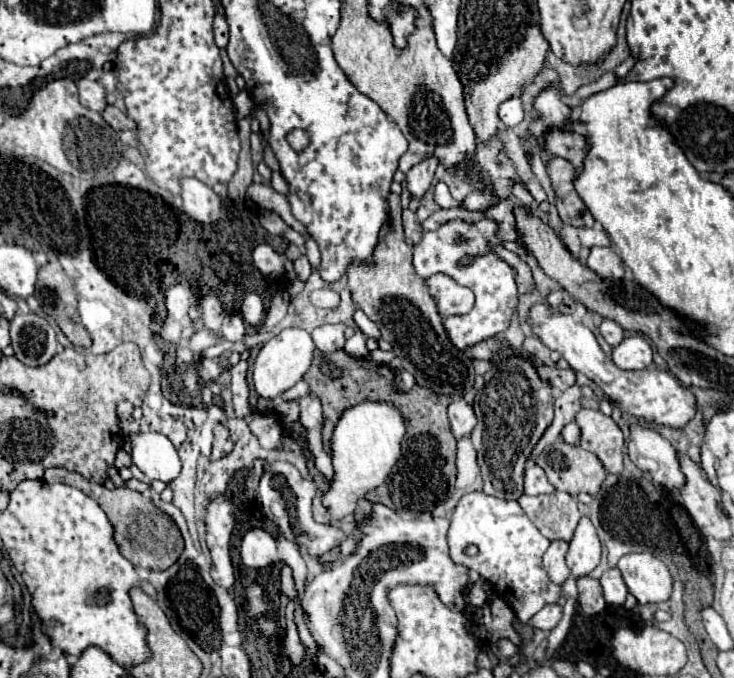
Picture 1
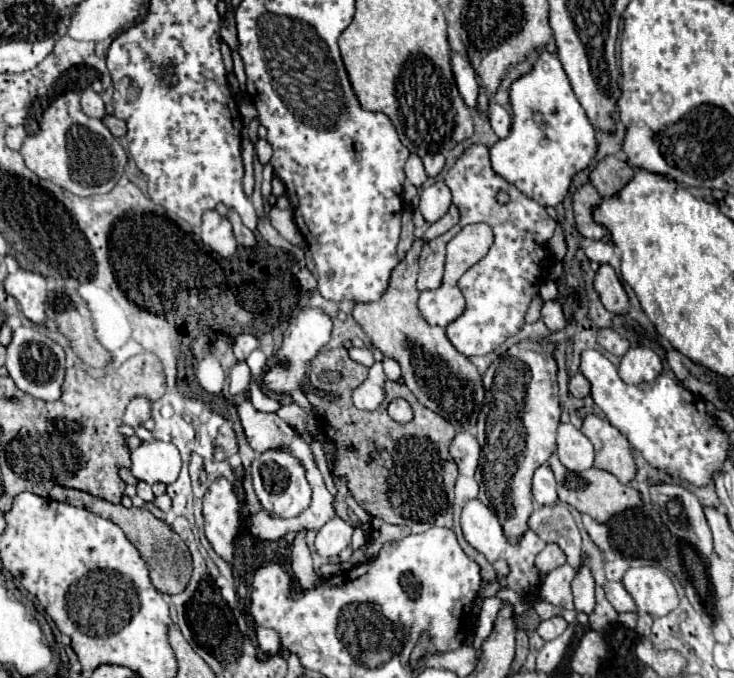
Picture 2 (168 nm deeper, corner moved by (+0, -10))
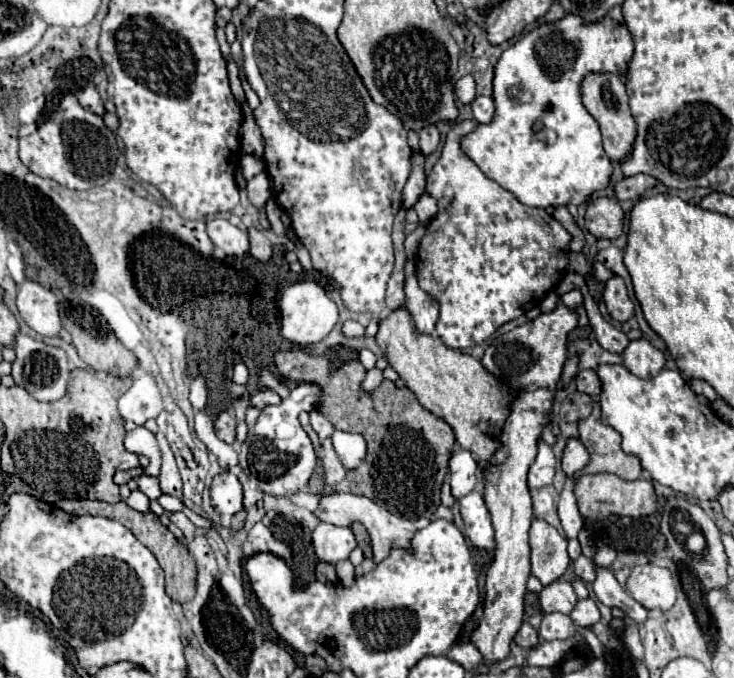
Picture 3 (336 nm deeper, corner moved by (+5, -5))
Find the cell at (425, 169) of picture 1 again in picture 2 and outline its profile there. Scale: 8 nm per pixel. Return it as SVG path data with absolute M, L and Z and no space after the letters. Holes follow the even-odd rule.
M428 154L422 158L422 164L424 164L424 170L430 178L436 178L442 168L444 168L444 156L442 154Z

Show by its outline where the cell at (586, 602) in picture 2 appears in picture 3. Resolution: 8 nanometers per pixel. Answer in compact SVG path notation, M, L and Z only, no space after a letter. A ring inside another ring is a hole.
M585 599L585 601L579 601L575 605L575 609L571 611L571 619L577 627L587 627L591 629L595 623L601 621L601 615L599 615L599 609L595 605L593 599Z

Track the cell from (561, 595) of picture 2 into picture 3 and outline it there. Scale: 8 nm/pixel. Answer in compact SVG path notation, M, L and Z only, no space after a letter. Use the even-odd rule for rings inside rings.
M557 579L539 593L539 601L541 601L541 607L545 613L559 611L559 613L569 615L577 603L577 595L575 595L571 583Z

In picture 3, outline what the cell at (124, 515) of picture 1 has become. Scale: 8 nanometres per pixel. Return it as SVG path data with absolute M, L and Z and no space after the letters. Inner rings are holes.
M61 499L61 501L57 501L57 507L63 509L65 513L71 513L71 515L99 515L99 517L107 517L107 519L115 519L115 521L123 523L157 557L157 561L159 561L159 565L161 565L161 569L165 571L165 577L167 577L167 595L173 601L177 601L177 603L187 603L189 599L193 599L195 589L197 589L197 567L195 567L195 561L193 561L187 545L179 543L175 539L175 535L167 527L161 525L157 515L133 511L125 501L109 505L109 503L103 503L103 501L89 501L89 499L83 499L83 501Z

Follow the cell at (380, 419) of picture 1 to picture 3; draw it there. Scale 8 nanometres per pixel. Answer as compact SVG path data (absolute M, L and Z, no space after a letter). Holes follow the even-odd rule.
M319 523L311 535L313 535L313 547L319 561L325 561L329 565L349 559L349 553L357 547L355 535L349 527Z

